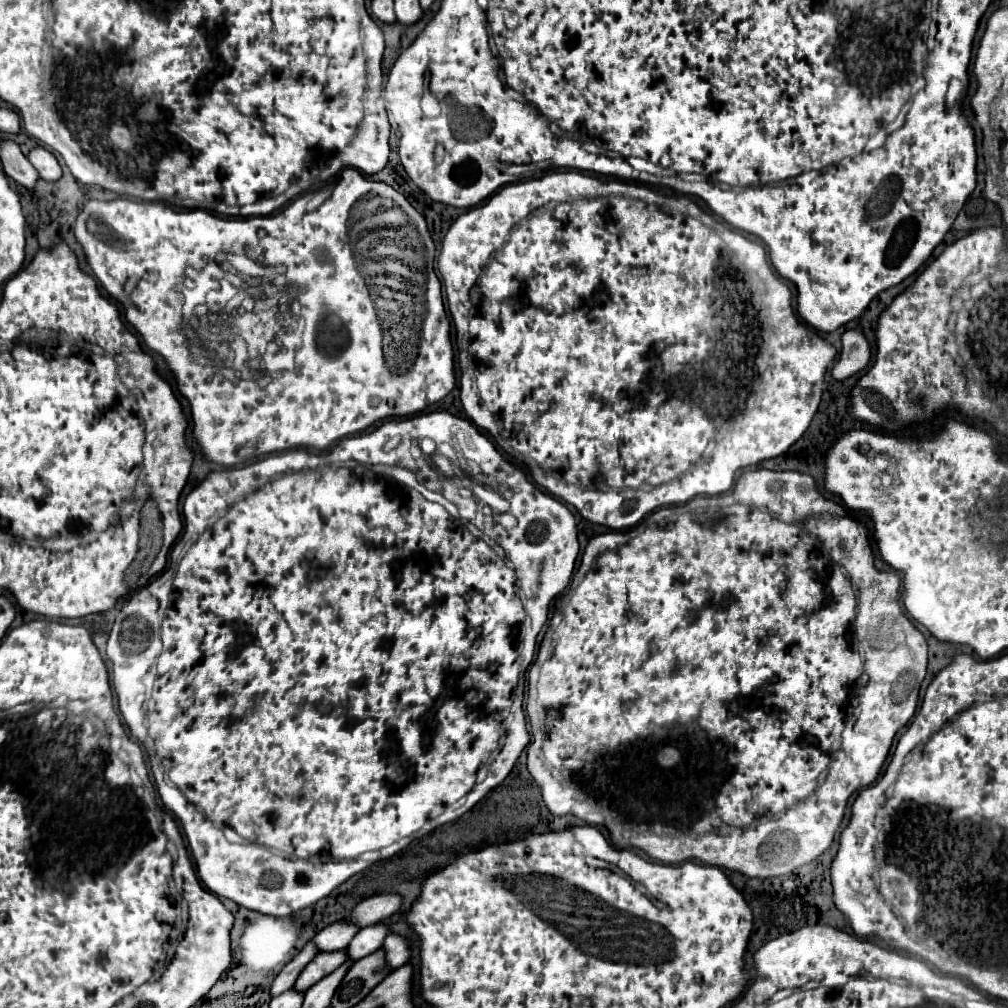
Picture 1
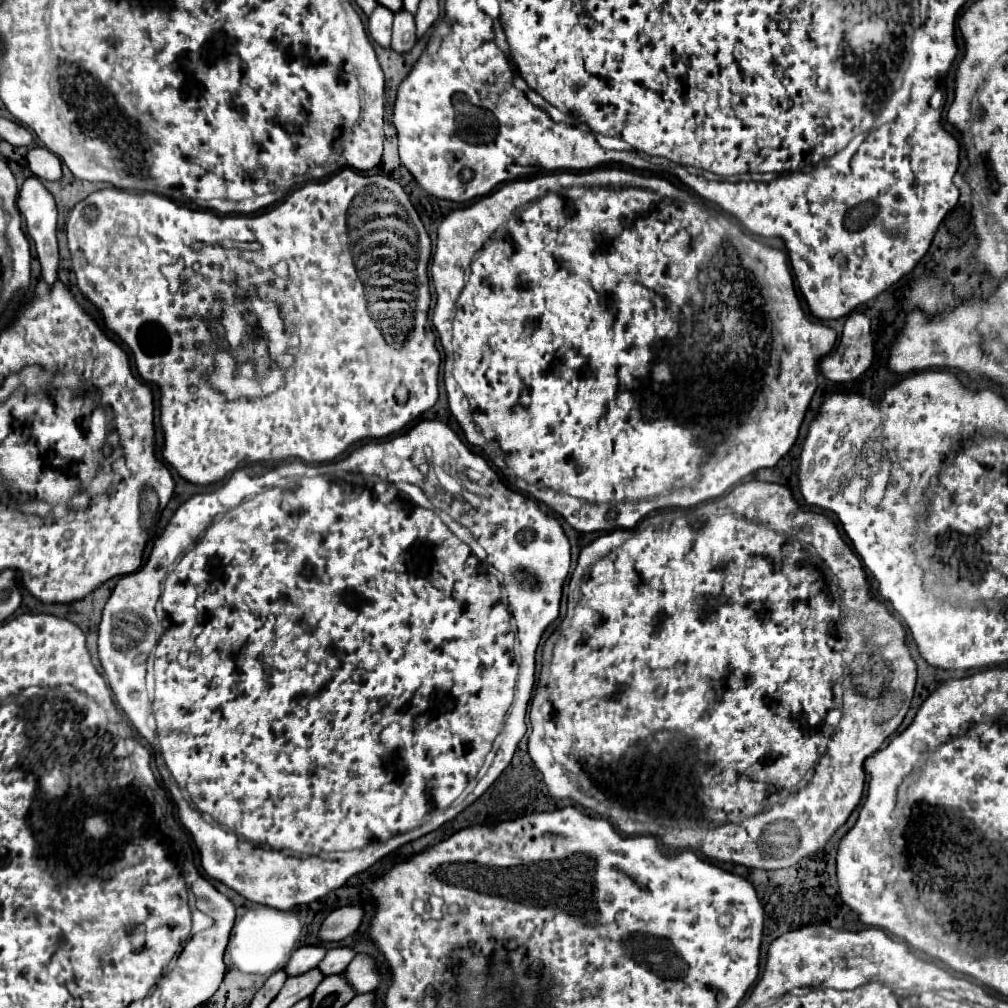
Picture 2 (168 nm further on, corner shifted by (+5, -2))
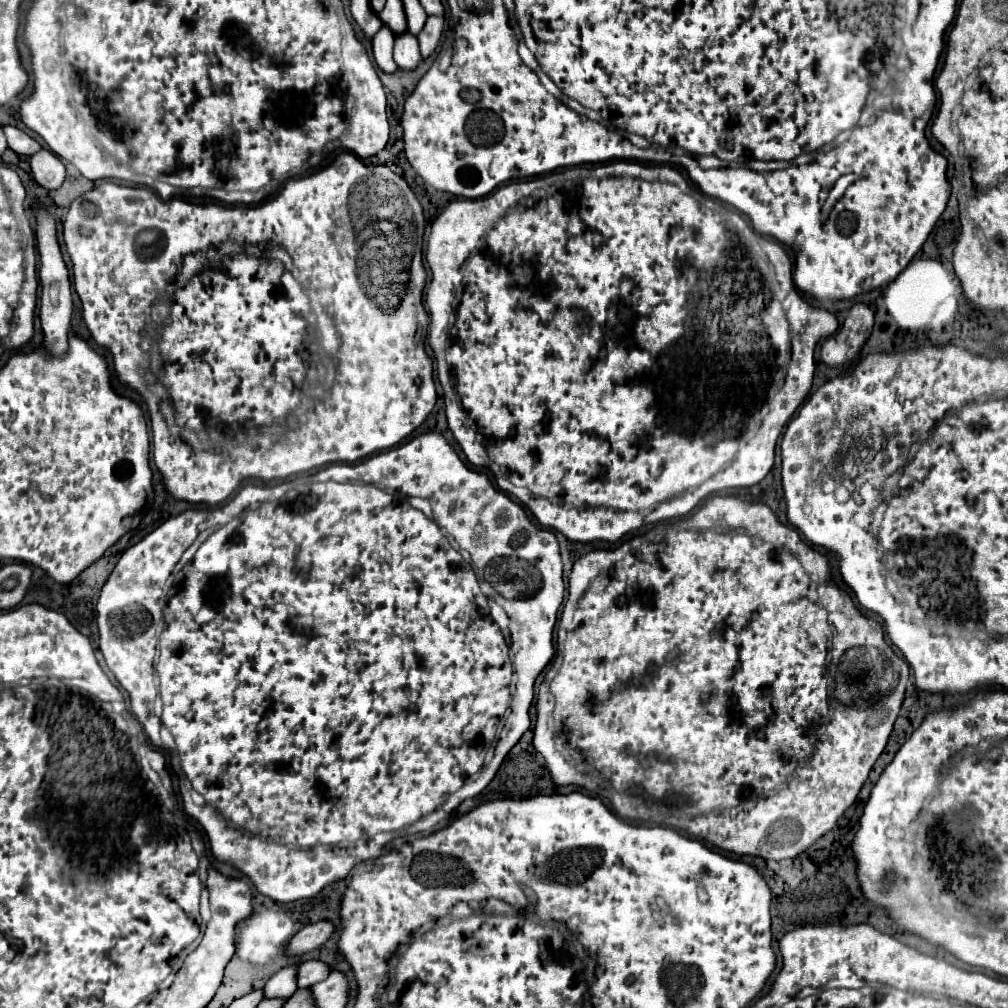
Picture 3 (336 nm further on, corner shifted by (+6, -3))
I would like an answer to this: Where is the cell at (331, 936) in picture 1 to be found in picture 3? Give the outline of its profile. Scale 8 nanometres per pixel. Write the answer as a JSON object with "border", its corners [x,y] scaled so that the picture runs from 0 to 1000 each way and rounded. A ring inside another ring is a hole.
{"border":[[[284,958],[276,962],[262,978],[262,988],[264,990],[286,990],[294,984],[294,958]]]}

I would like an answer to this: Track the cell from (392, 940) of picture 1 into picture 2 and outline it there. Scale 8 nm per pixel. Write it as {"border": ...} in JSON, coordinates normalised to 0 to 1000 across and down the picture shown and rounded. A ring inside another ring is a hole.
{"border":[[[352,947],[352,951],[344,957],[340,967],[342,967],[342,973],[352,981],[354,987],[374,981],[378,973],[372,953],[366,947]]]}

